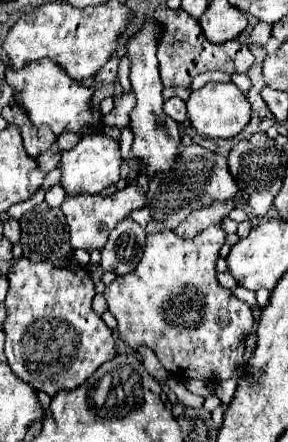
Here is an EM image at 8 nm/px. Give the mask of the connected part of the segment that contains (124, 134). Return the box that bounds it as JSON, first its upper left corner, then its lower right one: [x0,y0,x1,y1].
[119,127,133,159]

